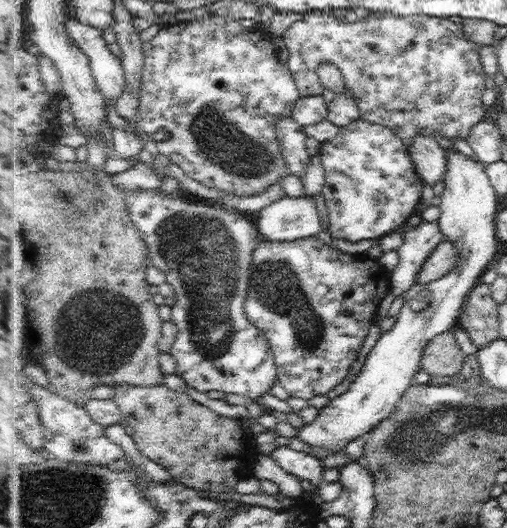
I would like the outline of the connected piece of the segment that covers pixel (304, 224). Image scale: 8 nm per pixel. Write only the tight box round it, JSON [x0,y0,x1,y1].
[255,196,323,241]

